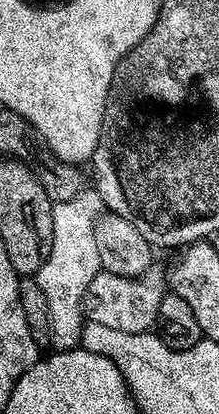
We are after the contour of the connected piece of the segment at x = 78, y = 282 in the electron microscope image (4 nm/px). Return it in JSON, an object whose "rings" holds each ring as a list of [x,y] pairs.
{"rings":[[[82,191],[79,195],[75,195],[75,199],[67,199],[67,203],[59,203],[53,207],[51,251],[47,255],[47,263],[39,267],[35,276],[39,288],[43,290],[43,295],[47,299],[47,311],[51,315],[51,345],[54,350],[75,349],[82,344],[82,334],[87,328],[87,318],[83,308],[85,292],[91,279],[95,279],[95,275],[102,272],[99,247],[95,247],[95,223],[102,212],[101,196],[96,191]]]}

